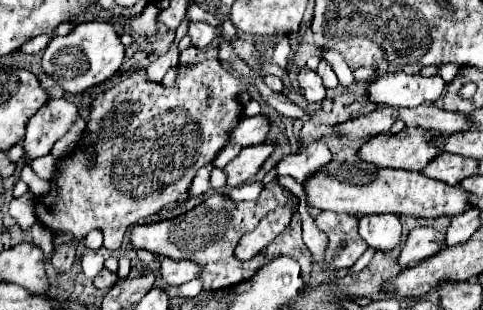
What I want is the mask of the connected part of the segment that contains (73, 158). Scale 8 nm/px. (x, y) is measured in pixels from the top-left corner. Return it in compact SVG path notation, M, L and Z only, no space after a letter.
M207 59L207 61L197 63L197 65L193 65L193 67L179 67L179 75L177 75L177 81L175 81L173 87L165 87L165 85L161 85L161 83L151 83L151 81L147 81L147 79L145 79L145 71L141 69L141 71L133 71L127 79L119 81L119 83L113 85L111 89L99 93L99 95L93 99L93 103L91 103L91 111L89 111L89 119L87 119L87 127L85 127L85 133L93 139L93 147L95 147L95 151L97 151L97 157L95 157L93 167L87 167L87 157L83 155L83 147L75 147L71 153L67 153L65 157L57 159L55 173L53 173L53 177L51 177L51 189L49 189L49 193L47 193L47 195L41 195L41 197L35 197L35 215L37 215L37 221L39 221L45 229L49 229L53 235L63 235L63 233L67 235L67 233L69 233L69 235L73 237L71 243L55 245L53 259L51 259L55 271L57 271L57 273L67 273L67 271L73 267L73 263L75 263L75 253L77 253L77 245L79 245L79 241L81 241L89 231L93 231L93 229L103 231L103 235L105 235L105 247L107 247L109 251L117 251L117 249L121 247L125 229L127 229L129 225L133 225L133 223L137 223L139 219L145 219L145 217L157 213L159 209L163 209L165 205L169 205L169 203L173 203L173 201L185 201L185 199L187 199L187 187L189 187L189 183L193 181L197 169L203 167L203 165L207 165L207 163L211 163L211 161L215 159L215 155L227 145L227 133L229 133L229 129L239 123L239 119L241 119L241 105L239 105L239 101L235 101L235 97L237 97L237 93L241 93L241 91L245 91L245 89L247 89L247 85L245 85L243 81L239 81L235 75L231 75L231 71L225 69L225 67L219 63L219 59Z

